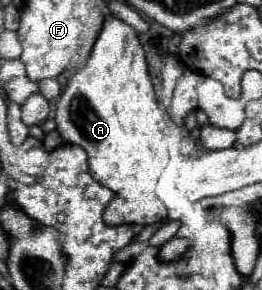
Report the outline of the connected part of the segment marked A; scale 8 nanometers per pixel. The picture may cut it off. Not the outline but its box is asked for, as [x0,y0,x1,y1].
[55,17,207,227]

